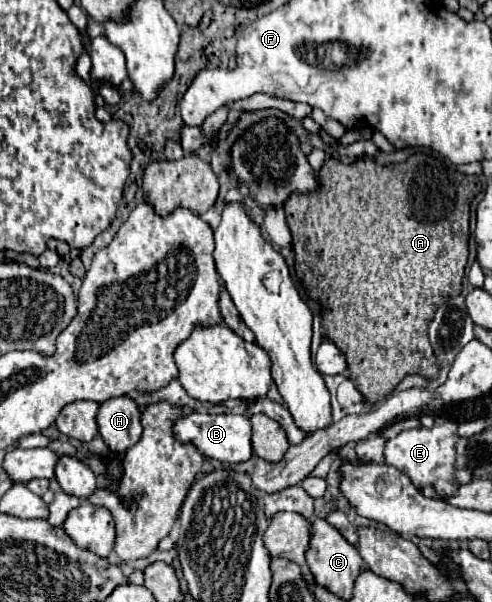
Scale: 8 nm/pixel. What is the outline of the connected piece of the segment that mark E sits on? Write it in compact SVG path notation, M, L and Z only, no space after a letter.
M436 418L434 428L414 428L414 430L404 430L396 438L390 438L386 442L386 464L398 468L402 474L406 474L416 488L424 486L434 486L440 496L450 496L456 492L456 482L452 478L454 472L454 442L458 440L456 436L456 422Z

